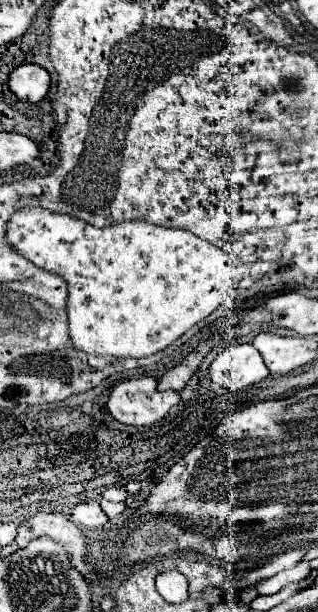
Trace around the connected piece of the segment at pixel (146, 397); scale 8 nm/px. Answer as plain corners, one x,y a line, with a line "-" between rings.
136,378
114,386
108,398
108,410
122,424
150,426
164,418
178,402
178,392
158,392
154,378

